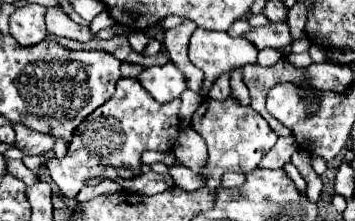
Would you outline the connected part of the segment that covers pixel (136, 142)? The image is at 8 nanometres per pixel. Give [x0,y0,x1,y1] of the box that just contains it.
[47,78,181,198]

